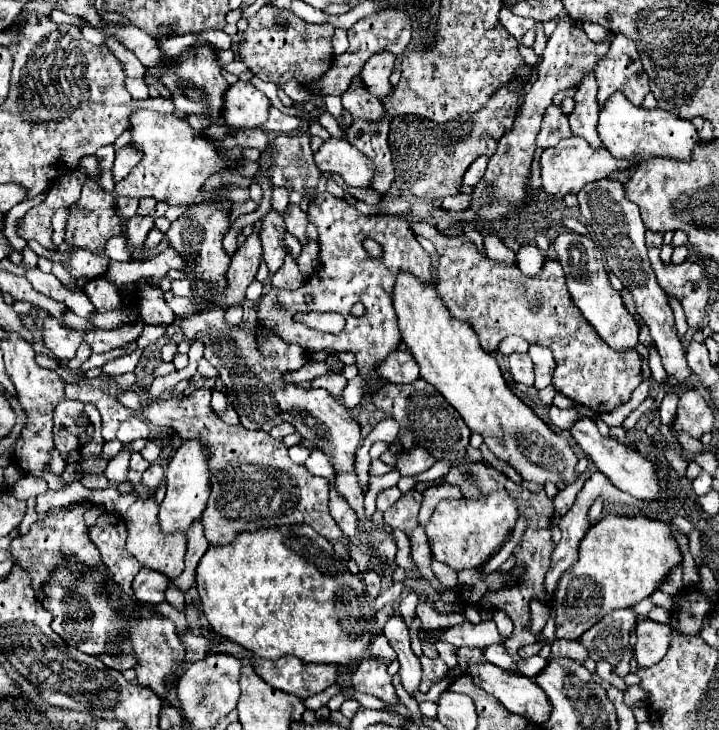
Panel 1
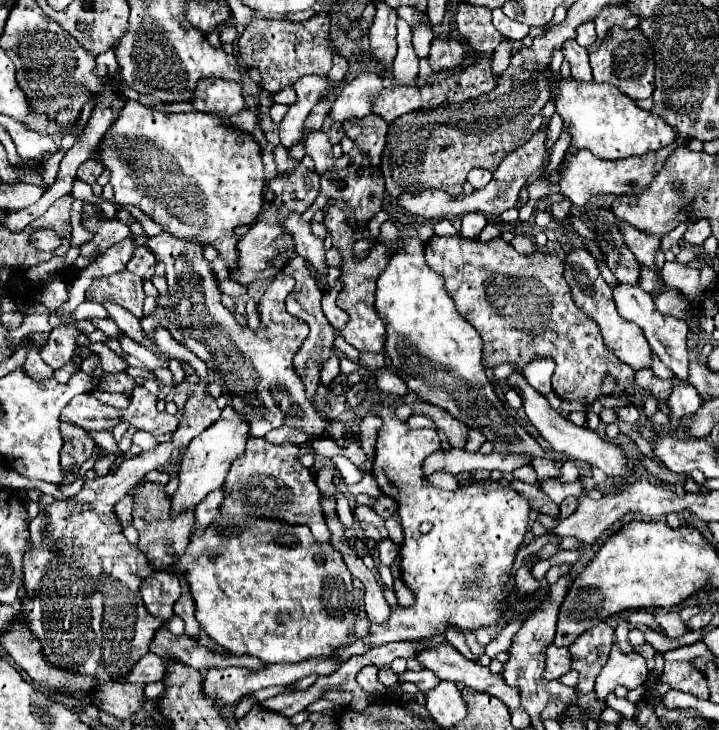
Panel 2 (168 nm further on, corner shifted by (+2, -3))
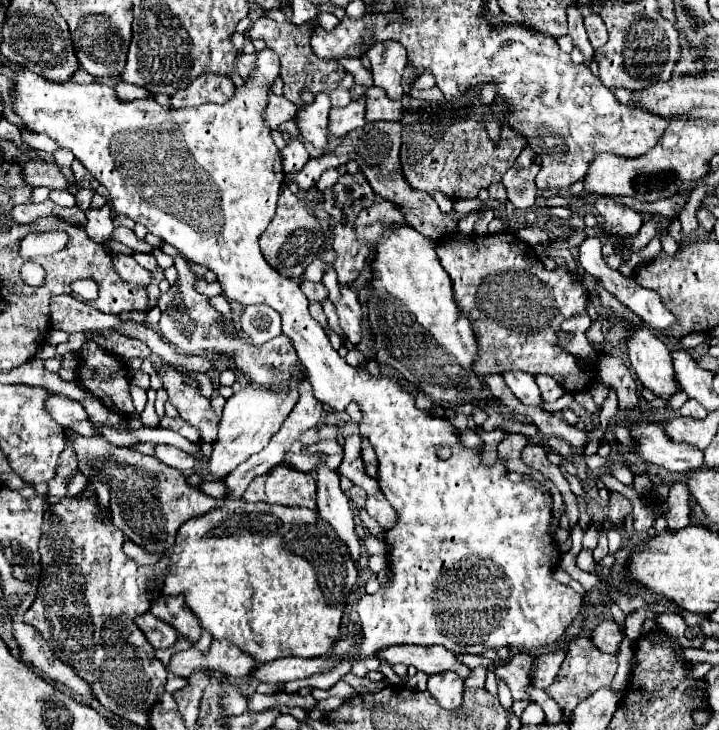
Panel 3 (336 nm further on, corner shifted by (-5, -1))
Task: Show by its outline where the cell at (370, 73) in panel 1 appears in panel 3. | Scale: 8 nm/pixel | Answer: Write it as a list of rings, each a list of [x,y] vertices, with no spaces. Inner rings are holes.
[[[364,95],[354,99],[344,109],[338,109],[338,107],[330,109],[328,131],[332,135],[344,137],[346,133],[350,133],[352,129],[358,129],[362,125],[366,125],[366,97]]]

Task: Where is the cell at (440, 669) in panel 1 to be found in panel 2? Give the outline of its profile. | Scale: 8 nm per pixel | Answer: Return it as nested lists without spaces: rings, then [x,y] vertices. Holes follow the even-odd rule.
[[[421,669],[421,671],[405,671],[405,673],[399,675],[399,679],[415,683],[423,693],[439,683],[439,679],[435,679],[435,675],[431,671],[425,671],[425,669]]]

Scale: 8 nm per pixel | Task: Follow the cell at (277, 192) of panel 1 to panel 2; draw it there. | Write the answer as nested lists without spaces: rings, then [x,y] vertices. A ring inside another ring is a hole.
[[[289,213],[289,217],[283,221],[285,231],[289,231],[297,243],[297,253],[313,265],[319,287],[325,291],[329,287],[327,283],[327,265],[325,265],[325,249],[323,249],[323,239],[315,237],[311,231],[311,223],[301,223],[301,217],[295,213]]]

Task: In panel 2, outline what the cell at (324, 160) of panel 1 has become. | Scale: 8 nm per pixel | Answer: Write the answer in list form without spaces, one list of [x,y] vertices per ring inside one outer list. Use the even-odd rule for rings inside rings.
[[[311,131],[305,139],[305,155],[309,155],[315,161],[315,169],[319,175],[323,175],[327,169],[333,167],[333,145],[329,143],[329,137],[323,131]]]

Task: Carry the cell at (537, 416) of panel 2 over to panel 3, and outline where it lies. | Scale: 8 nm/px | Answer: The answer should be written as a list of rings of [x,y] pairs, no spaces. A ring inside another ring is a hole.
[[[514,371],[514,373],[504,373],[502,375],[506,385],[512,389],[512,393],[524,403],[524,405],[532,405],[532,407],[542,407],[544,399],[540,395],[540,389],[534,381],[534,377],[530,373],[522,373],[522,371]]]

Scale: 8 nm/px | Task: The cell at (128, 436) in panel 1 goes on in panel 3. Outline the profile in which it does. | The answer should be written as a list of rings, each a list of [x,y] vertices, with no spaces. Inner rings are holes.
[[[156,445],[154,455],[156,455],[162,463],[166,463],[166,465],[170,465],[170,467],[176,467],[176,469],[180,469],[180,471],[188,471],[188,469],[192,469],[192,465],[194,465],[194,455],[190,455],[190,453],[182,451],[182,449],[176,449],[176,447],[172,447],[172,445]]]

